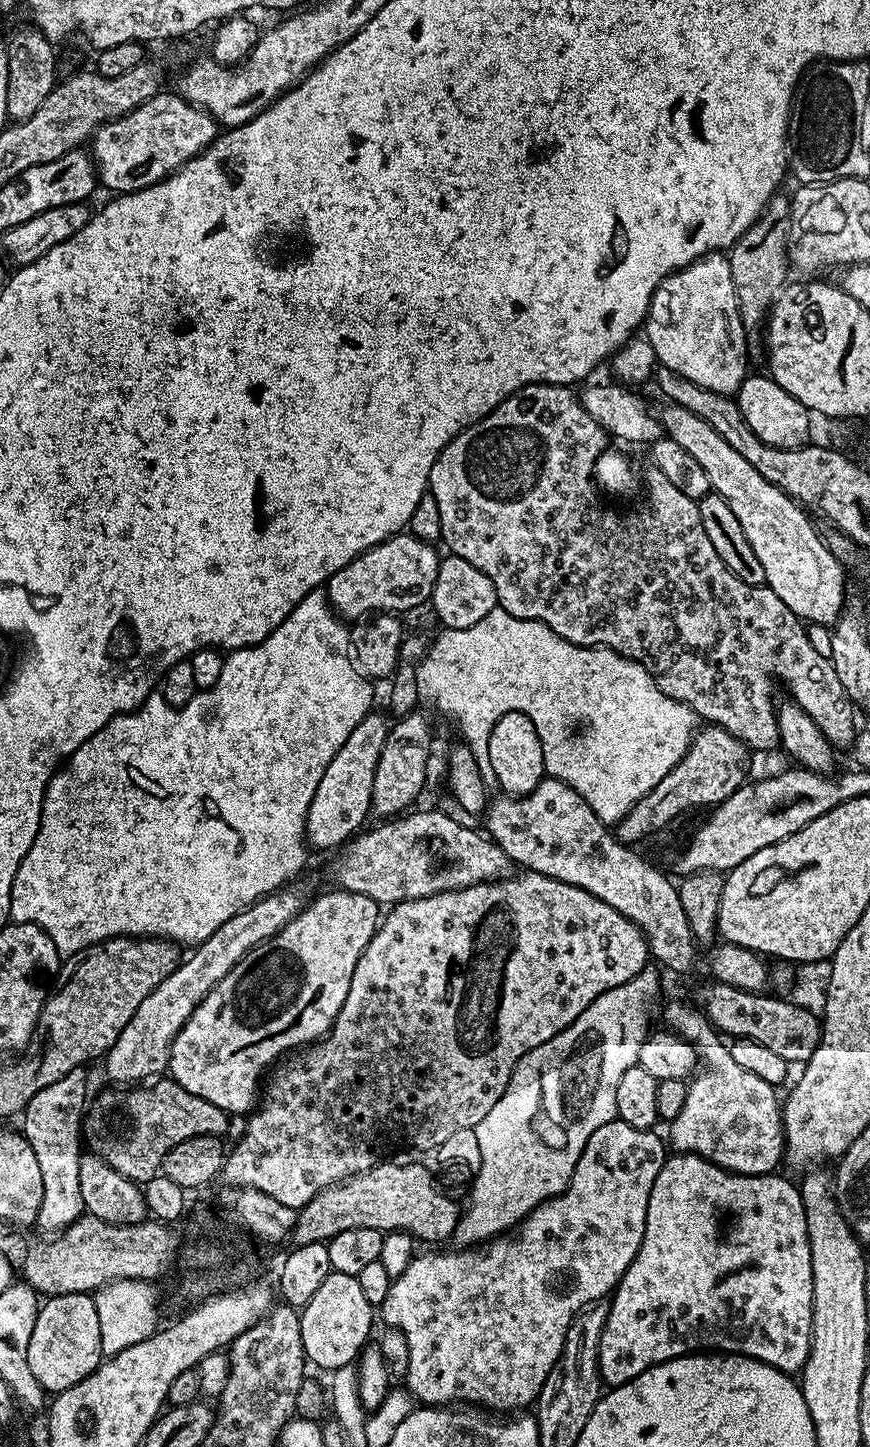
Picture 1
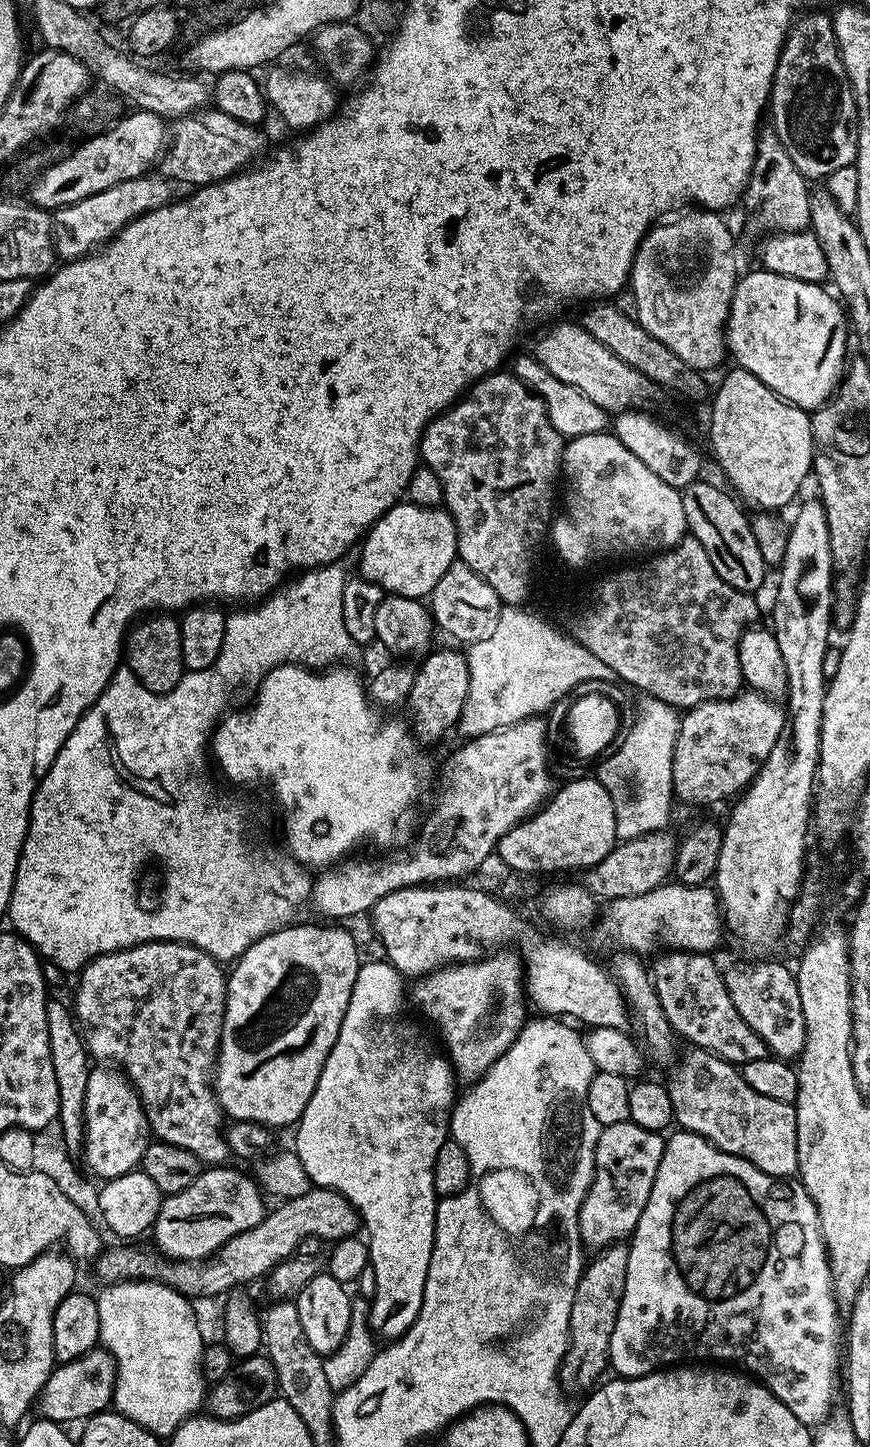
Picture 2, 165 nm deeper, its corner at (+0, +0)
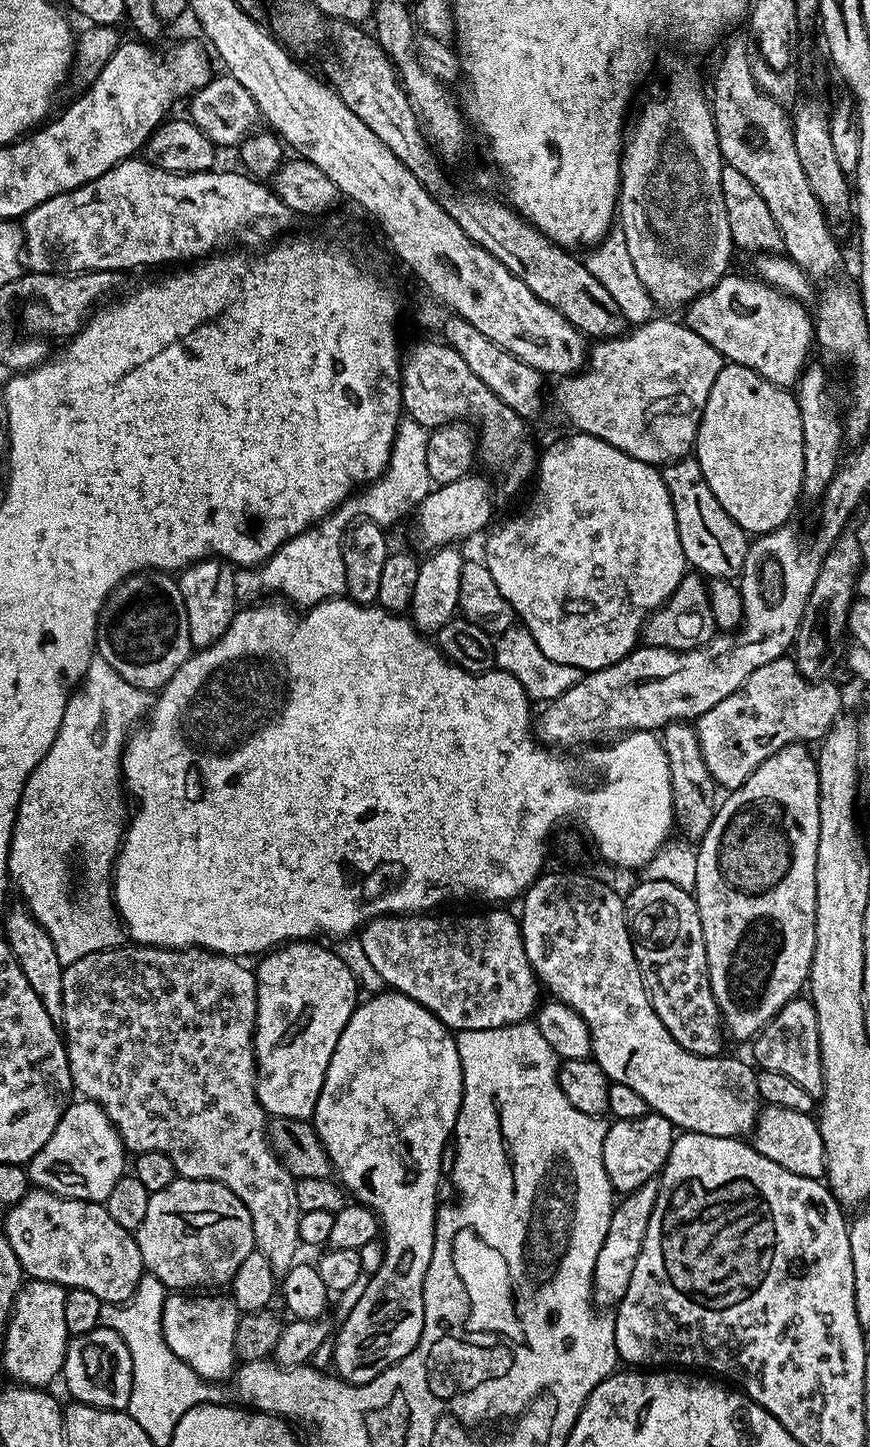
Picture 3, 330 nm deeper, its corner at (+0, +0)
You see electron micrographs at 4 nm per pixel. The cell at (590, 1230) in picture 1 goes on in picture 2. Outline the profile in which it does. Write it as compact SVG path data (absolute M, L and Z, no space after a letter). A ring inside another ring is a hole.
M631 1122L610 1124L601 1131L592 1185L580 1207L580 1238L589 1249L609 1248L631 1237L642 1210L646 1210L646 1198L650 1198L658 1162L662 1162L664 1142L661 1133L642 1130L642 1126Z

